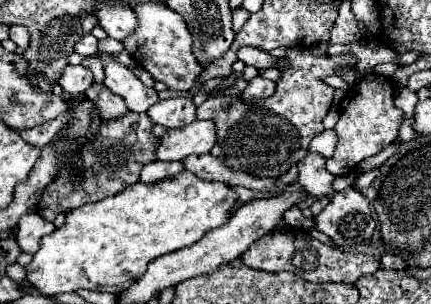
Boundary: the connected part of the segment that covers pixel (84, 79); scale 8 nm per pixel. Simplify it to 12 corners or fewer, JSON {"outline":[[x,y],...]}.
{"outline":[[69,65],[59,81],[63,91],[79,97],[93,83],[83,65]]}

